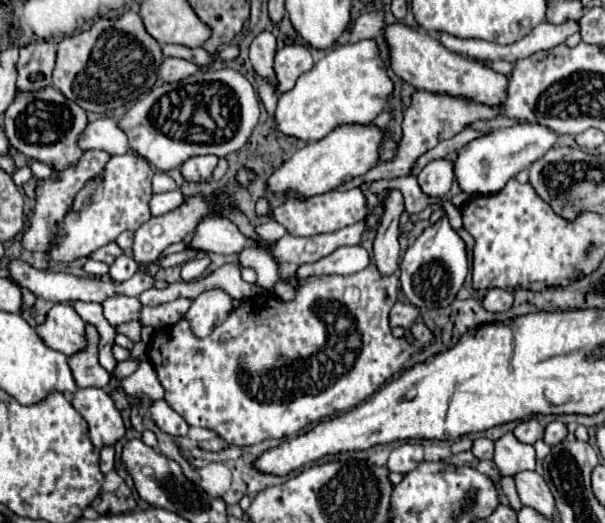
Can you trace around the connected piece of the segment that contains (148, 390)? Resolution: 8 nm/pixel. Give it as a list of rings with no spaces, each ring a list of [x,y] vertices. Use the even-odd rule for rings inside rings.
[[[143,360],[139,364],[139,368],[127,376],[127,378],[121,378],[119,380],[123,390],[131,396],[131,394],[137,394],[137,392],[143,392],[147,394],[151,400],[157,400],[157,398],[163,398],[163,388],[157,380],[157,374],[153,370],[153,364],[149,360]]]

